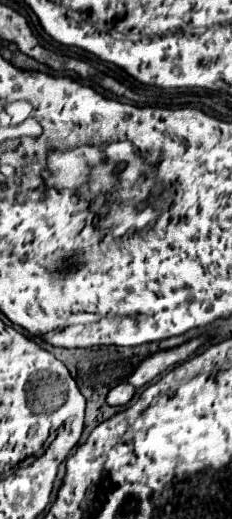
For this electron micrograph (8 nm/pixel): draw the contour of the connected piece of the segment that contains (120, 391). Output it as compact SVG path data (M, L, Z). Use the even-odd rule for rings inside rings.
M127 382L117 384L115 388L109 390L109 394L107 394L107 404L109 404L109 406L125 406L125 404L133 398L133 394L135 394L135 388L133 388L131 384L127 384Z

